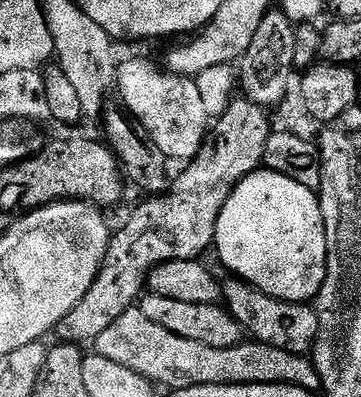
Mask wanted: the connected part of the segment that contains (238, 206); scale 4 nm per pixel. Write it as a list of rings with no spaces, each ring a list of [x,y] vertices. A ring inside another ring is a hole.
[[[267,169],[255,171],[230,193],[230,201],[226,201],[222,217],[218,217],[214,251],[220,254],[225,269],[232,271],[228,273],[245,279],[250,286],[270,297],[286,303],[307,304],[315,300],[328,276],[326,229],[319,194],[311,187],[298,185],[298,181],[290,181],[290,177],[282,177],[282,173]]]

